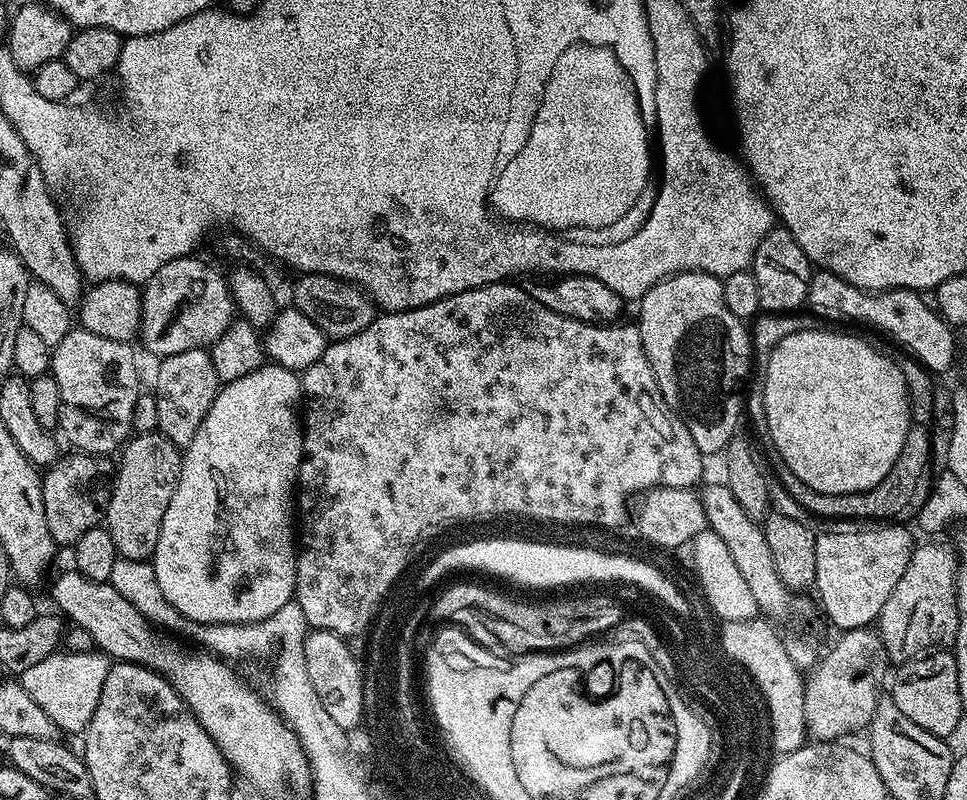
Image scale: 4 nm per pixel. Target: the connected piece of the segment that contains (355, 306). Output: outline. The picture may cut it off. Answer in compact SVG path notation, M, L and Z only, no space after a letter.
M313 272L303 273L295 278L297 280L296 285L292 288L291 307L297 308L302 314L306 314L306 318L310 318L310 322L314 322L314 326L318 326L318 330L322 330L329 341L350 338L362 330L366 330L366 326L370 326L370 322L376 320L378 315L376 304L359 284L352 284L348 280L339 280L336 276L314 274Z

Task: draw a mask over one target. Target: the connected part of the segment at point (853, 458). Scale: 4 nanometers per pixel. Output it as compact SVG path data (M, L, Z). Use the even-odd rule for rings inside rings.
M813 330L810 332L795 332L778 346L770 354L770 358L763 365L764 377L764 405L766 406L766 426L768 427L767 439L772 440L776 447L776 452L780 455L780 460L785 465L787 471L798 478L798 482L806 482L810 490L818 490L818 494L850 494L851 492L869 492L894 466L898 454L902 454L902 442L906 442L906 434L910 427L910 413L908 410L908 391L906 390L906 378L902 374L899 363L895 359L883 356L876 348L871 348L864 340L859 340L856 336L847 336L844 332L820 332Z

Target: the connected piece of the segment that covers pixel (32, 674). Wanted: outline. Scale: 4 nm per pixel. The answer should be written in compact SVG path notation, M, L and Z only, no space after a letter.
M60 650L42 658L38 666L30 666L30 670L19 673L18 682L26 694L46 710L50 722L57 724L61 733L80 734L94 718L94 706L98 706L98 698L102 698L102 682L106 682L109 667L109 657L99 650L86 654Z

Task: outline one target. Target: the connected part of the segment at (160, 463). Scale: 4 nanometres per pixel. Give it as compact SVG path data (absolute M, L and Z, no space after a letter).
M157 430L133 435L123 445L119 456L120 464L118 460L114 468L112 491L108 493L106 527L110 538L114 538L117 557L125 560L151 561L154 550L158 546L158 530L162 530L162 514L166 514L166 506L170 506L170 498L180 477L182 452L174 442L170 442Z

